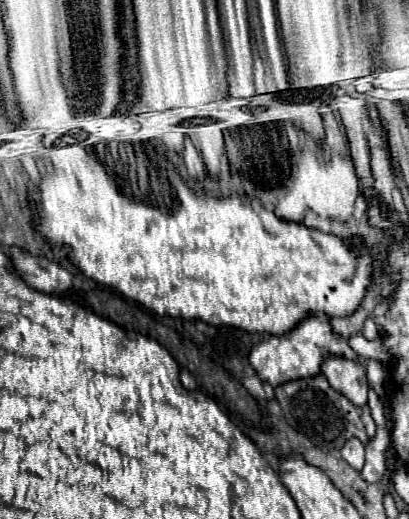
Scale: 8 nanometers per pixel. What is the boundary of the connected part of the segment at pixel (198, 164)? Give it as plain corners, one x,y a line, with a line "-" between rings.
185,138
185,144
183,144
183,146
185,146
185,148
183,148
183,162
185,162
185,166
187,166
189,176
193,176
193,178
205,176
205,164
203,164
201,156
197,154
195,146
191,144
191,140

